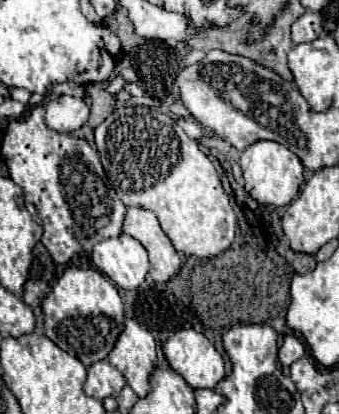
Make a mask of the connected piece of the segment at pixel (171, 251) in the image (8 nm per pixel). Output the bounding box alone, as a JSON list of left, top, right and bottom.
[123,207,181,284]

